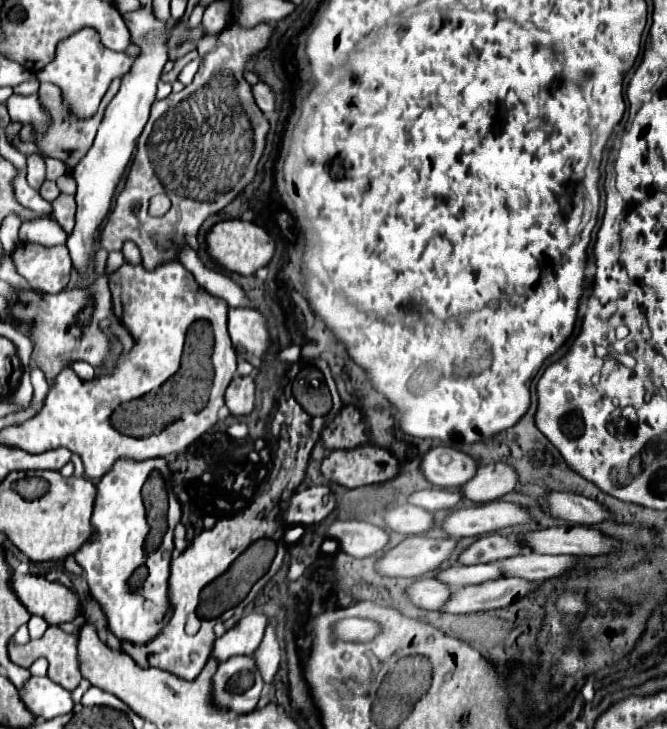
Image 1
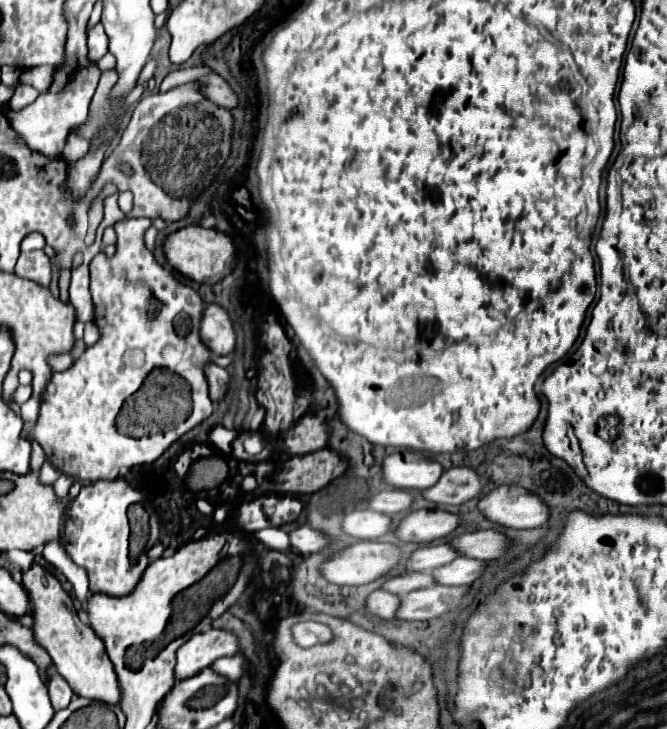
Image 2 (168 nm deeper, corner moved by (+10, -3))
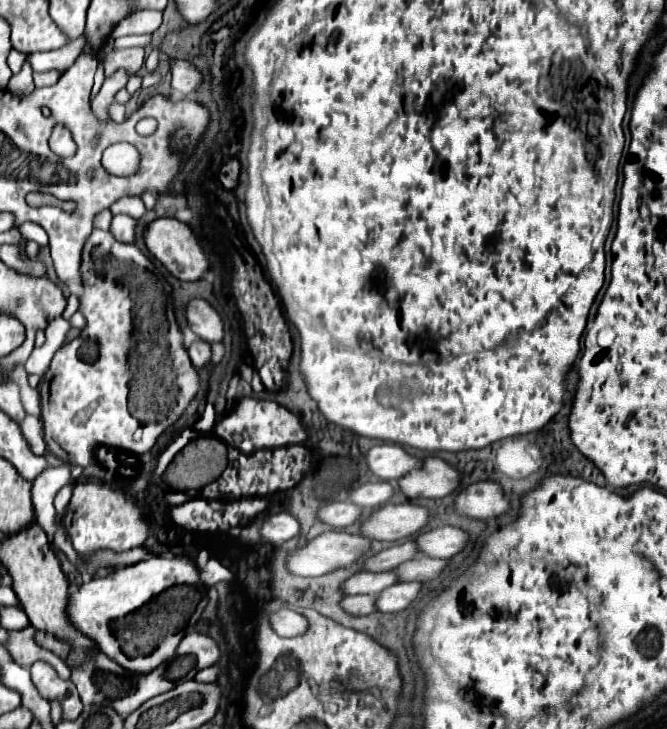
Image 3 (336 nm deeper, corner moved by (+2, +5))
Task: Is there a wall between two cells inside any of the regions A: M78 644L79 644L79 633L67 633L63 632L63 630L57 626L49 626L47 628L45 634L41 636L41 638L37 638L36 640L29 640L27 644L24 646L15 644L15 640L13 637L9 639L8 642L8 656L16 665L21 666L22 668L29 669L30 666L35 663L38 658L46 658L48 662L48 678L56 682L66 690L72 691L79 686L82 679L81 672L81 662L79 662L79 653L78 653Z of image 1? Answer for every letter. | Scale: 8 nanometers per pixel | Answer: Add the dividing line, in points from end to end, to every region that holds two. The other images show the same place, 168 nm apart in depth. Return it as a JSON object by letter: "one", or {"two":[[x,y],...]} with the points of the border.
{"A":"one"}

